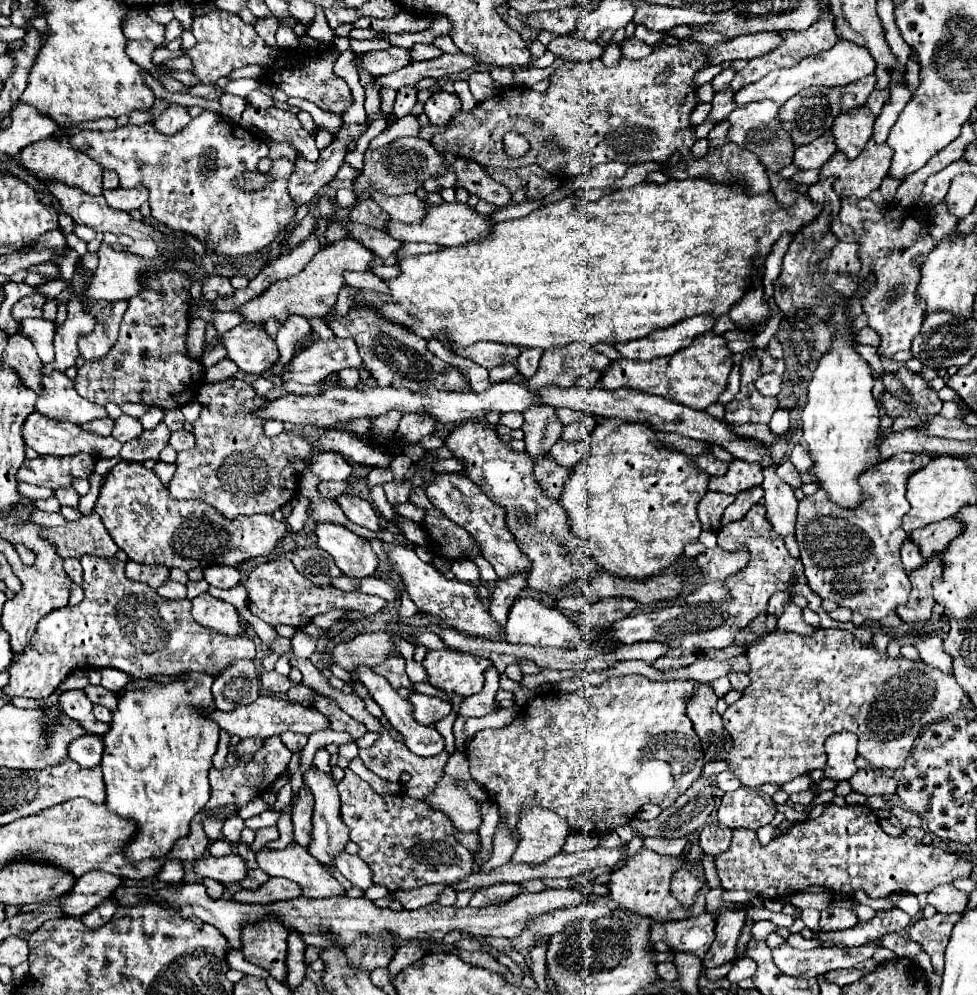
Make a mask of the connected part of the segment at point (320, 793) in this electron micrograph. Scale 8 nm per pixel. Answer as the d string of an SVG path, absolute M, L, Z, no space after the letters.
M311 767L305 773L305 785L311 787L313 797L315 797L315 811L313 811L313 837L309 843L309 853L317 859L323 861L327 865L333 865L333 855L337 855L339 851L345 849L345 843L349 841L349 829L345 829L345 823L341 821L341 813L339 813L339 793L337 787L333 783L333 775L321 773L317 767Z

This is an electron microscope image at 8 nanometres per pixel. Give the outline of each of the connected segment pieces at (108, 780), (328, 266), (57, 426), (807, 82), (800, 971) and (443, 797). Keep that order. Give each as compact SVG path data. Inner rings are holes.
M195 671L185 673L183 679L173 679L169 683L157 681L155 677L145 677L137 681L131 679L125 693L119 697L119 707L113 713L109 731L103 735L105 753L101 759L101 769L107 787L107 809L117 815L133 817L137 823L137 835L123 851L129 861L165 857L175 841L189 833L191 819L209 801L207 773L213 767L211 757L215 755L219 741L219 725L207 719L207 713L215 709L211 697L211 683L211 675Z
M353 237L335 241L327 249L321 249L299 275L275 281L261 297L245 303L239 309L239 313L245 315L247 321L253 321L253 323L259 323L259 325L263 325L269 317L275 317L281 323L289 315L325 317L325 313L329 313L331 307L335 305L339 291L345 287L343 271L367 271L373 257L375 255L361 241L357 241Z
M31 413L25 423L23 423L23 441L31 449L35 449L39 455L75 455L75 453L93 453L97 457L117 457L121 451L121 443L117 439L109 437L99 437L93 433L83 431L81 427L69 423L69 421L53 421L41 413Z
M839 39L837 45L833 45L829 51L823 51L823 53L813 55L813 57L805 57L797 67L773 71L773 73L765 75L761 81L745 85L741 91L735 93L735 101L737 101L739 107L745 107L745 105L749 105L753 101L761 101L761 99L785 103L789 97L801 93L805 87L811 87L811 85L823 85L823 87L849 85L849 83L861 79L861 77L867 77L867 75L873 75L873 73L875 73L875 61L867 53L867 49L861 47L861 45L855 45L851 41Z
M783 943L773 949L775 965L791 977L819 977L831 969L843 969L843 967L855 967L855 963L861 963L865 959L871 959L873 951L877 949L877 943L869 943L855 949L811 949L811 951L799 951L791 947L789 943Z
M455 751L445 767L443 777L437 783L437 789L429 793L427 805L447 815L457 831L477 833L481 819L481 803L475 801L459 783L471 781L469 761L463 753Z

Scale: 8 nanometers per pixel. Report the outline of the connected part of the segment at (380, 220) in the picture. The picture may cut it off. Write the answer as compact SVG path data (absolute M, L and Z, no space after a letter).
M365 199L365 201L357 203L355 207L351 207L349 217L355 223L365 223L373 229L385 229L385 225L389 221L389 215L373 199Z

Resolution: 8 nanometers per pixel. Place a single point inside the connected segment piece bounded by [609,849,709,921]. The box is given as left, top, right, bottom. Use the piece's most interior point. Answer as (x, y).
(642, 885)

